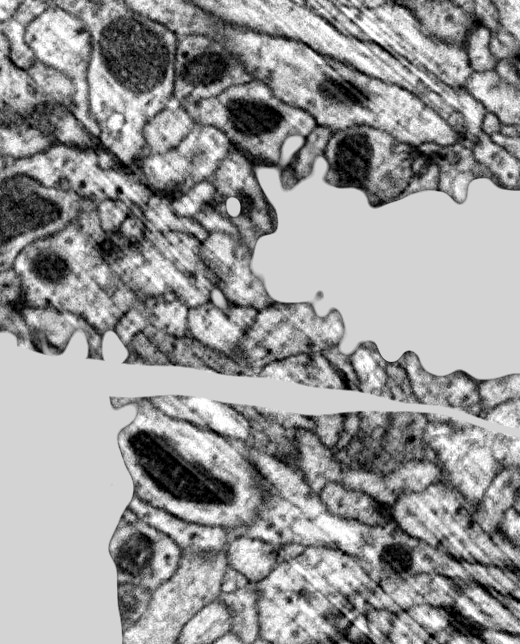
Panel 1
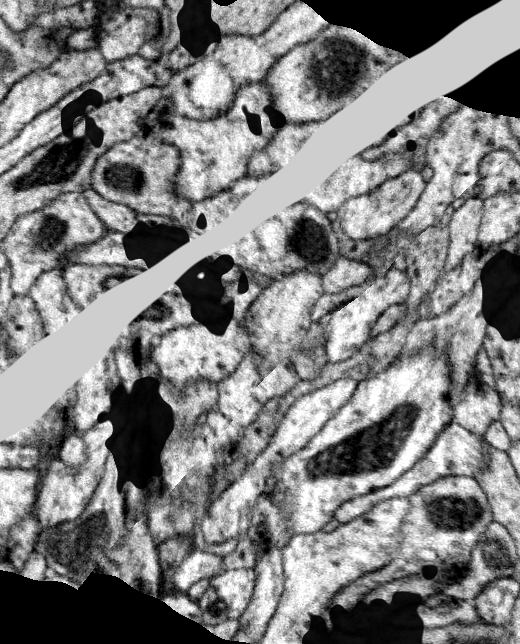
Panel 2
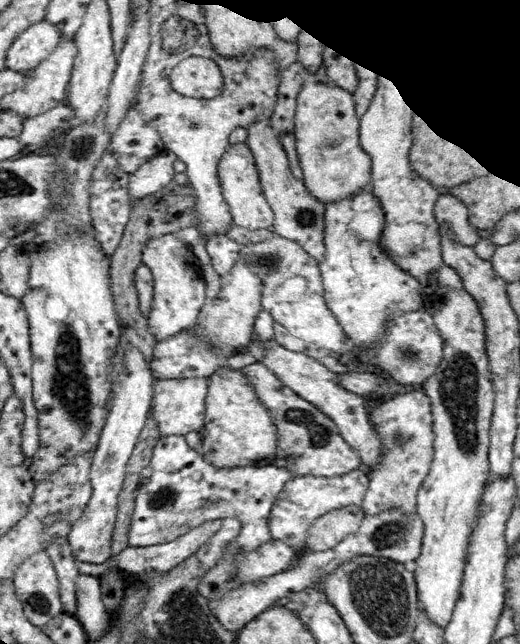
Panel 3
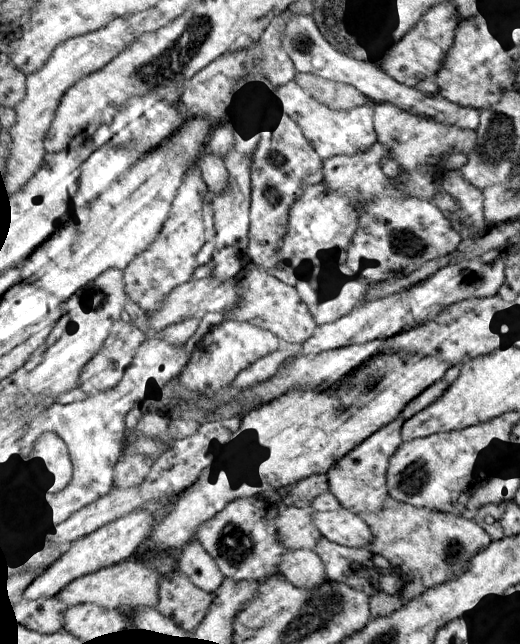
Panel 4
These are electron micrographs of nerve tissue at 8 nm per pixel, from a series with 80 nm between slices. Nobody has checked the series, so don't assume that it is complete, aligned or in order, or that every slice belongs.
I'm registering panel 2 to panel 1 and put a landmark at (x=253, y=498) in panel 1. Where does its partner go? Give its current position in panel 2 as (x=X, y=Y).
(x=420, y=389)

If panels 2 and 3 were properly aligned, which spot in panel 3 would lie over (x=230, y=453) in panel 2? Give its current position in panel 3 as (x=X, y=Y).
(x=141, y=490)

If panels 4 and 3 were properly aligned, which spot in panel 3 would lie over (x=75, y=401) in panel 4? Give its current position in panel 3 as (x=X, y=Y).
(x=229, y=133)

